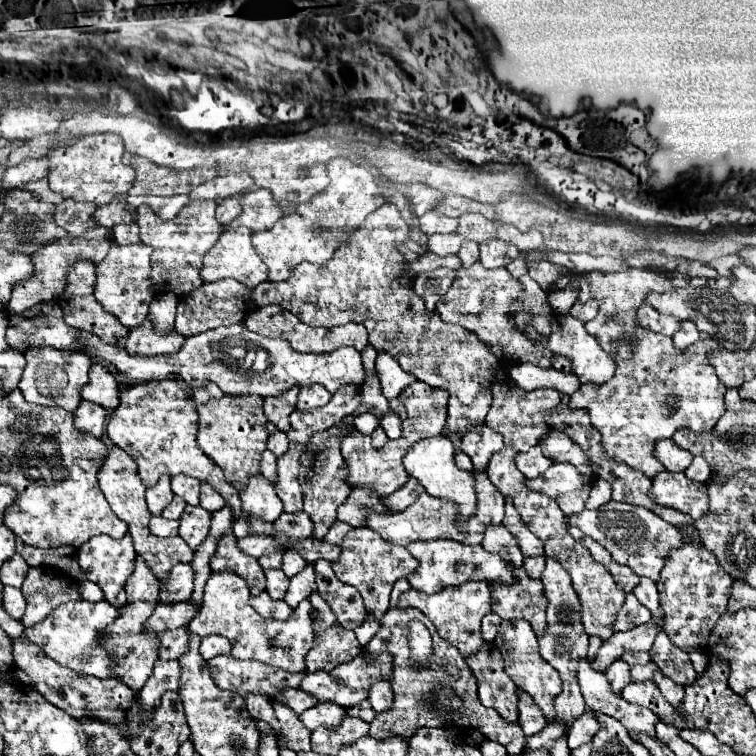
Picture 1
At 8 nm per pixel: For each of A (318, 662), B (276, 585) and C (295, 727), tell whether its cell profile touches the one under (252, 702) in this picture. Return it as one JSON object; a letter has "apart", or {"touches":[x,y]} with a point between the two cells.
{"A":"apart","B":"apart","C":{"touches":[275,718]}}

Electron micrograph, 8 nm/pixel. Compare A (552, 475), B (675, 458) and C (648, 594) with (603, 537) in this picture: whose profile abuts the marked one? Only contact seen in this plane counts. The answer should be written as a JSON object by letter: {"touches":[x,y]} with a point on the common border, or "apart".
{"A":{"touches":[575,513]},"B":"apart","C":{"touches":[649,578]}}

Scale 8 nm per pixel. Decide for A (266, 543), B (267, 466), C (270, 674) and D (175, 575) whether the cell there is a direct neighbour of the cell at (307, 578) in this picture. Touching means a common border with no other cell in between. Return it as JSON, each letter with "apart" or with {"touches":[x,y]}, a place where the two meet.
{"A":"apart","B":"apart","C":"apart","D":"apart"}

